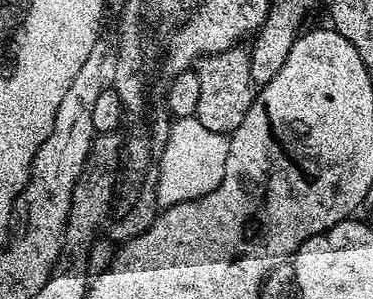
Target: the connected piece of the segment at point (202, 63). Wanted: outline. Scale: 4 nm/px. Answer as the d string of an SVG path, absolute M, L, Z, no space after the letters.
M235 45L218 54L206 54L196 63L195 69L199 76L199 104L195 117L199 124L203 124L203 128L208 128L210 132L232 136L235 128L243 124L243 116L247 116L253 103L255 85L249 67L250 51L241 49L240 45Z

